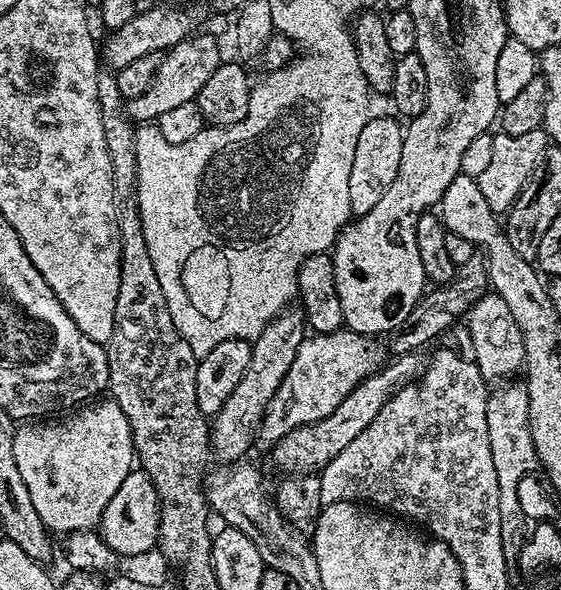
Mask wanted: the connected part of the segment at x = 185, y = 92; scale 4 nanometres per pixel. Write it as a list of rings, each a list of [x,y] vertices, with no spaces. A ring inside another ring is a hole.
[[[197,34],[179,42],[162,55],[161,65],[148,90],[139,94],[139,98],[128,101],[127,111],[130,120],[155,122],[163,114],[167,114],[167,110],[172,110],[174,106],[180,106],[182,102],[196,100],[199,90],[203,90],[207,78],[211,78],[211,74],[215,74],[215,70],[222,63],[223,56],[217,49],[217,40],[213,36]]]

